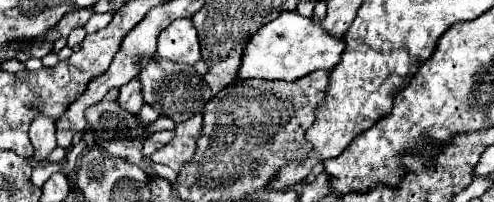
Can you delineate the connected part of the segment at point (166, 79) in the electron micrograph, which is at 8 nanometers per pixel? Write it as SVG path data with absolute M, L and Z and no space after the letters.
M153 54L137 76L137 80L141 82L141 94L145 104L155 106L161 116L171 118L175 124L187 120L189 116L201 114L211 98L211 90L203 82L203 78L197 72L191 74L191 70L195 68L189 64L173 64L167 60L157 60L157 54Z

